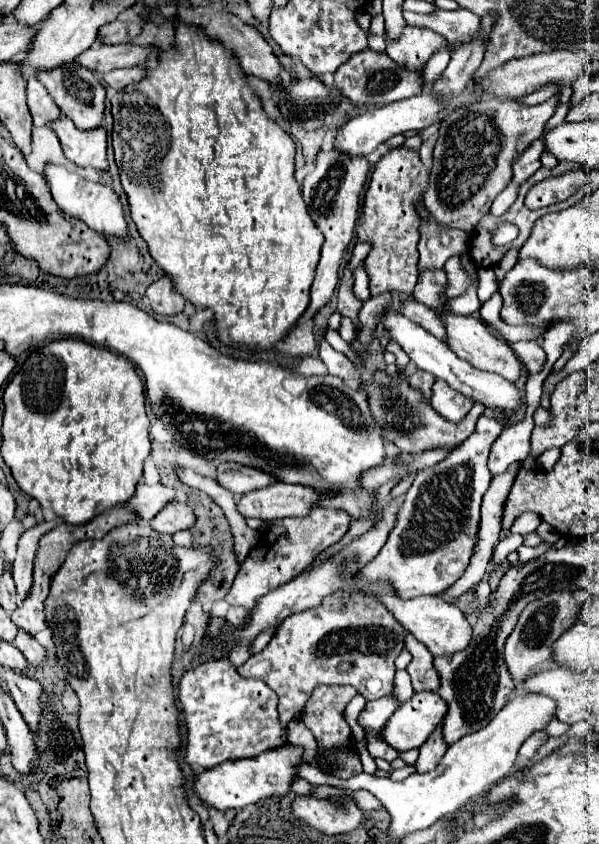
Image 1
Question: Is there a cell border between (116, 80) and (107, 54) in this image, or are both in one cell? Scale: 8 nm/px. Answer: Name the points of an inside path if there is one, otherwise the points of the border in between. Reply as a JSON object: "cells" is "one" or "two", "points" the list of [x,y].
{"cells":"two","points":[[100,76],[106,74],[106,72],[111,72],[115,69],[126,69],[136,66],[145,67]]}

